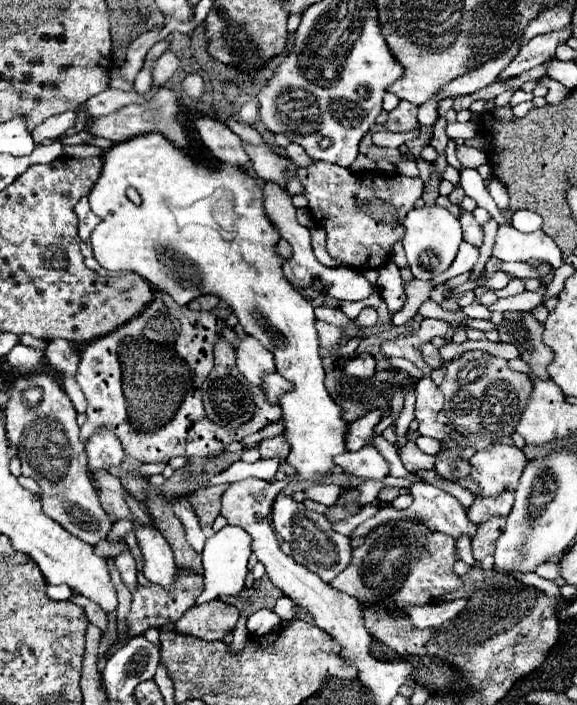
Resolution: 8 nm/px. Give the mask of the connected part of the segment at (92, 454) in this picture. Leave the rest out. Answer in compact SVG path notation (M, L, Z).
M99 428L87 440L85 452L87 452L87 458L89 458L89 468L91 470L97 470L97 468L107 470L113 464L121 464L123 456L125 456L123 448L121 448L121 442L107 428Z

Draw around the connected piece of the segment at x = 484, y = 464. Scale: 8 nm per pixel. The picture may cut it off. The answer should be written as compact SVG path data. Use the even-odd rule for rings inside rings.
M515 444L491 446L475 452L471 476L481 486L479 496L497 496L503 490L515 490L525 462L527 458L523 450L519 450Z

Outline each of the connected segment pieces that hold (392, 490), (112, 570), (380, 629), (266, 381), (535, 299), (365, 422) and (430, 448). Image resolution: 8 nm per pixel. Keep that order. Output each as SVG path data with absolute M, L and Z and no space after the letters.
M385 487L378 494L380 502L391 503L395 498L402 494L410 494L409 489L399 489L395 487Z
M107 556L105 558L107 560L107 564L109 564L109 576L111 576L111 580L113 580L113 584L115 584L115 590L117 590L117 598L119 598L119 606L117 606L117 628L123 628L125 630L125 614L129 612L129 608L131 608L131 592L129 592L129 588L123 584L123 580L121 580L121 576L119 576L119 570L115 568L115 562L113 562L113 558L111 556Z
M365 610L365 628L369 634L381 642L385 642L389 648L399 652L401 656L411 654L423 654L425 642L433 634L433 630L415 630L407 618L391 616L387 612L379 610Z
M279 372L261 376L261 382L263 382L261 384L261 392L265 394L265 398L267 398L269 404L279 404L279 398L285 392L291 392L293 390L293 384L289 384L289 380L285 380Z
M539 278L541 280L541 286L539 290L535 292L523 292L523 294L517 294L517 296L511 296L511 298L499 298L495 304L491 304L491 312L503 312L503 310L533 310L535 306L541 304L543 296L545 296L545 278Z
M369 412L369 416L363 416L361 420L355 420L349 424L349 436L347 436L347 450L359 450L371 440L371 432L375 424L381 420L383 412Z
M419 436L419 438L415 440L415 444L417 444L417 448L419 448L421 452L431 454L431 456L437 456L437 452L441 450L441 444L439 444L435 438L425 438L425 436Z

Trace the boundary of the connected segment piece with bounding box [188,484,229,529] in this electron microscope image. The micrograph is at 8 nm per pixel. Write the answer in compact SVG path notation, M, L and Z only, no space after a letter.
M219 484L189 493L188 500L202 528L210 529L215 518L220 515L221 496L228 488L229 484Z

